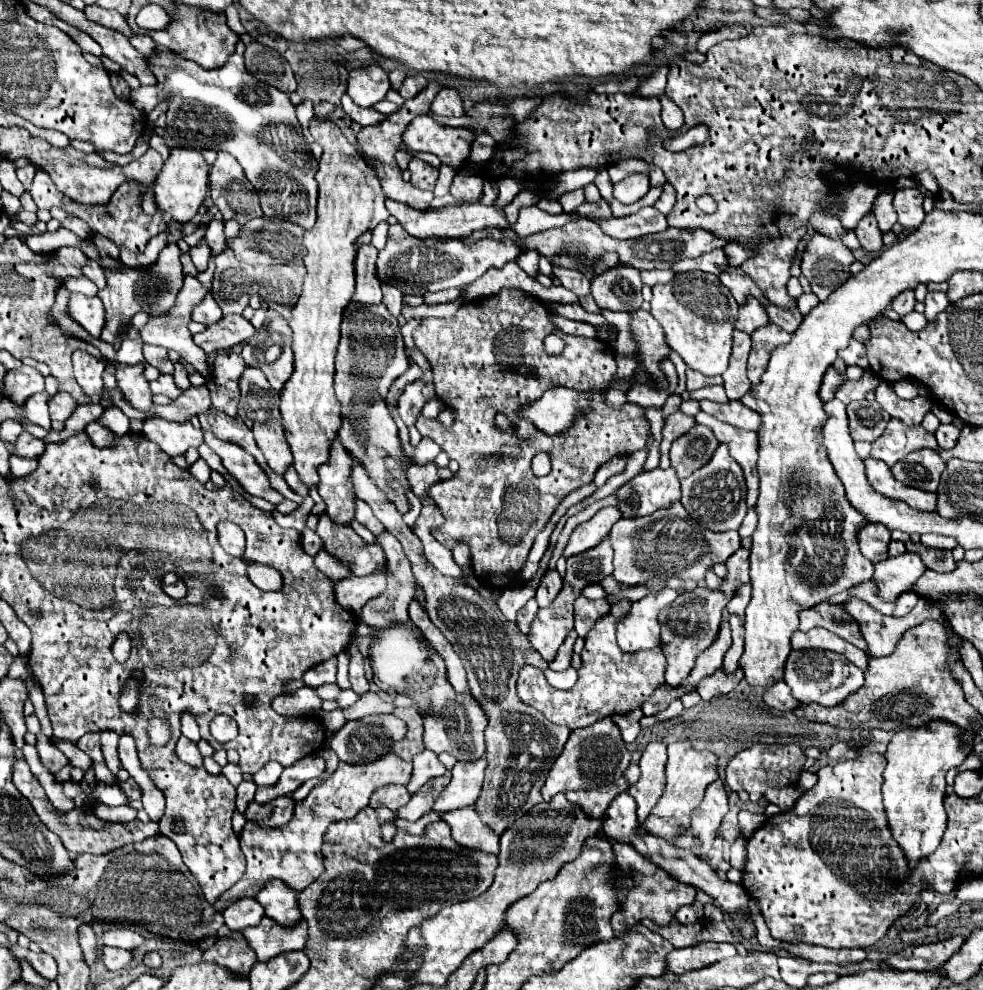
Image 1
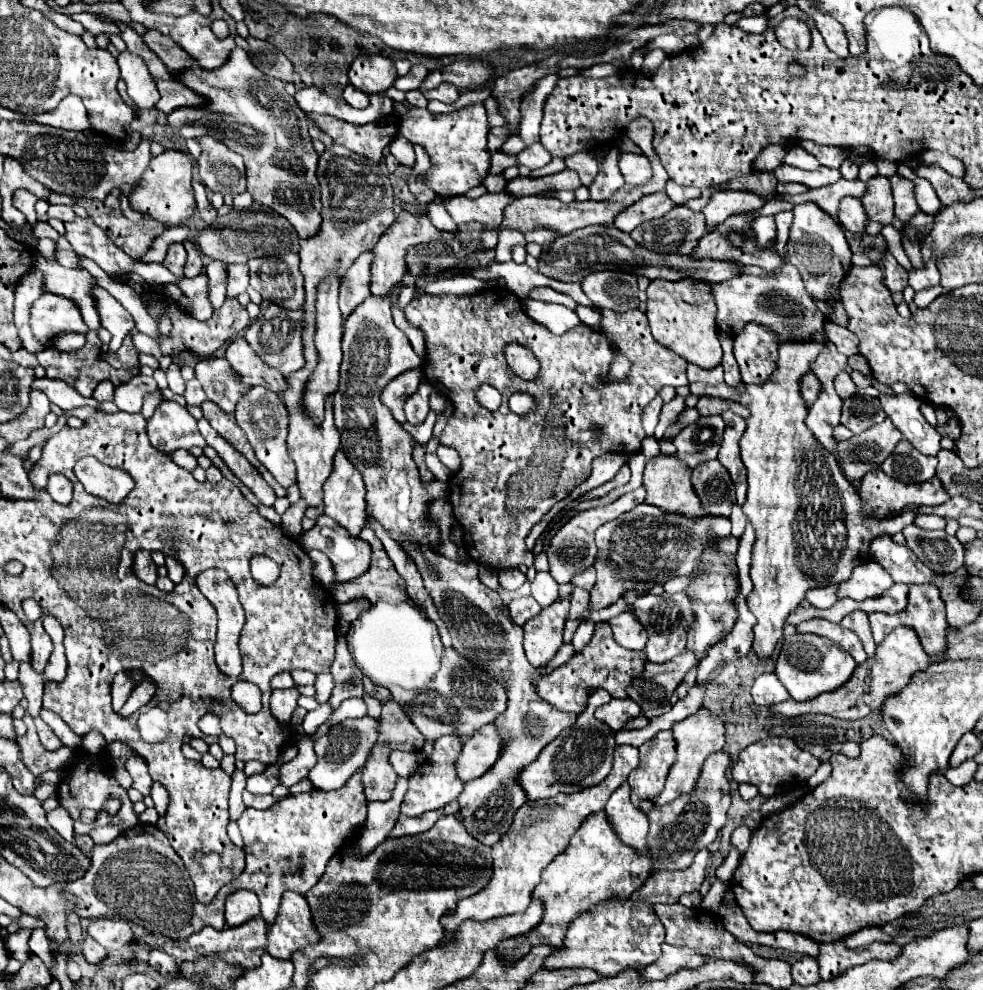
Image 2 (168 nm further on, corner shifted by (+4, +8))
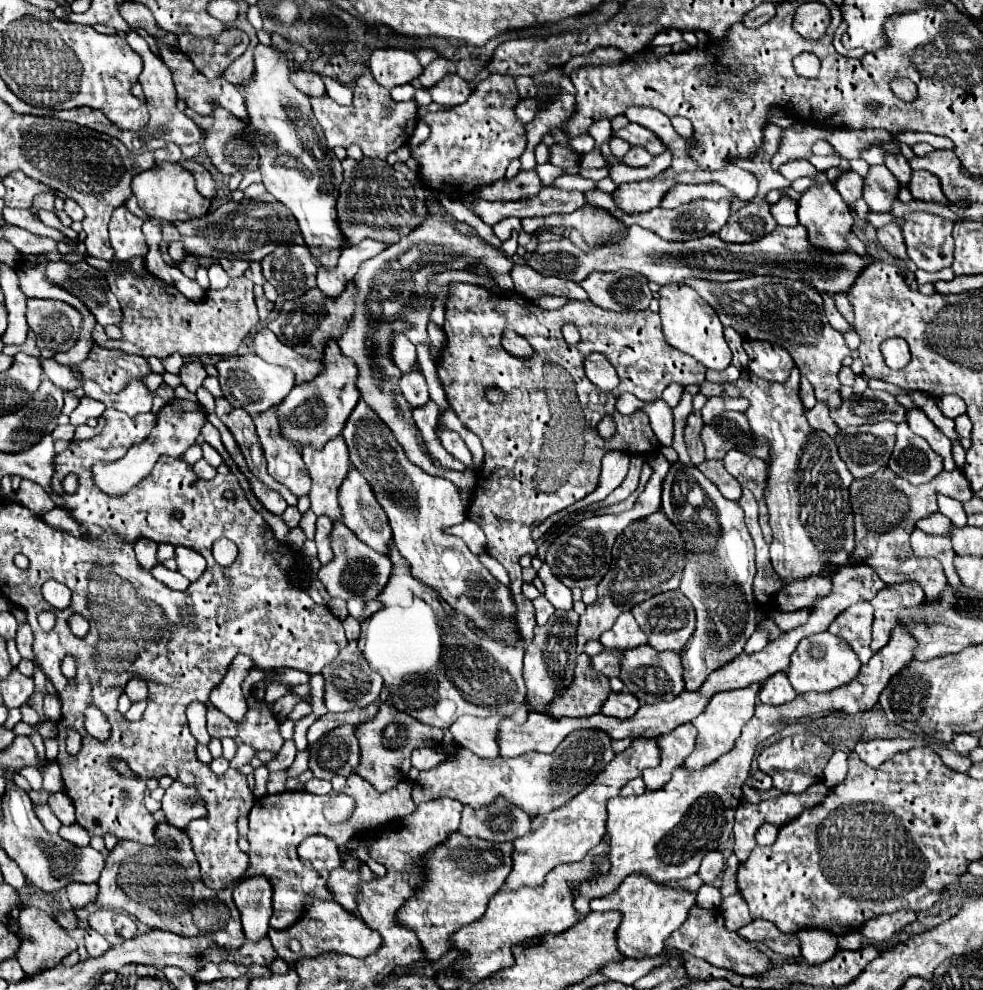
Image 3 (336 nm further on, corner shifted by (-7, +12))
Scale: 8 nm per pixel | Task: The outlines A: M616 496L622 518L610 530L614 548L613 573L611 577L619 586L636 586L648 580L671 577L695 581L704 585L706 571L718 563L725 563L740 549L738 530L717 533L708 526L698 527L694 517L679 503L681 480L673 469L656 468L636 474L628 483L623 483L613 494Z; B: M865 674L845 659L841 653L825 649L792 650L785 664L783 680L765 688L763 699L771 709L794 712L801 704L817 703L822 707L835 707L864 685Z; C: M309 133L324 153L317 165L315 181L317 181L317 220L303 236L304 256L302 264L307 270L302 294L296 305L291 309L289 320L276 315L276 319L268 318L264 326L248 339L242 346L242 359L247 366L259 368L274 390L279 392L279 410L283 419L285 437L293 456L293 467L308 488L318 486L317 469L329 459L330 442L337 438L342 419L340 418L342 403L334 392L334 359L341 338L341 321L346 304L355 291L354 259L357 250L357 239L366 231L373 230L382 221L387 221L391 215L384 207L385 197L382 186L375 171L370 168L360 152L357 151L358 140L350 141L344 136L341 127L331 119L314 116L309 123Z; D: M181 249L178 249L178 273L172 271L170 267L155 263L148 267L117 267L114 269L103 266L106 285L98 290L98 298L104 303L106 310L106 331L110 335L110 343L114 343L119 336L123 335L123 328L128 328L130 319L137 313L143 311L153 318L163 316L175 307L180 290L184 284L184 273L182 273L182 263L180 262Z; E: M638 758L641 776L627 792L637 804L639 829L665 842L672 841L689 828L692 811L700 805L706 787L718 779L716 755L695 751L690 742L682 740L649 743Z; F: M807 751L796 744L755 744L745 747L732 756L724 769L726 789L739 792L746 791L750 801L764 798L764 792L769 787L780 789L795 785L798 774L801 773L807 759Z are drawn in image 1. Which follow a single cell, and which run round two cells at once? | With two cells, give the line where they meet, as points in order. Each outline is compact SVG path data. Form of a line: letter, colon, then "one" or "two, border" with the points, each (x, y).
A: two, border (678, 501), (675, 500), (666, 507), (657, 509), (647, 515), (622, 518)
B: two, border (783, 679), (792, 696), (801, 703)
C: two, border (287, 320), (287, 325), (291, 331), (292, 371), (279, 391)
D: one
E: two, border (667, 743), (662, 792), (645, 819), (639, 823)
F: one

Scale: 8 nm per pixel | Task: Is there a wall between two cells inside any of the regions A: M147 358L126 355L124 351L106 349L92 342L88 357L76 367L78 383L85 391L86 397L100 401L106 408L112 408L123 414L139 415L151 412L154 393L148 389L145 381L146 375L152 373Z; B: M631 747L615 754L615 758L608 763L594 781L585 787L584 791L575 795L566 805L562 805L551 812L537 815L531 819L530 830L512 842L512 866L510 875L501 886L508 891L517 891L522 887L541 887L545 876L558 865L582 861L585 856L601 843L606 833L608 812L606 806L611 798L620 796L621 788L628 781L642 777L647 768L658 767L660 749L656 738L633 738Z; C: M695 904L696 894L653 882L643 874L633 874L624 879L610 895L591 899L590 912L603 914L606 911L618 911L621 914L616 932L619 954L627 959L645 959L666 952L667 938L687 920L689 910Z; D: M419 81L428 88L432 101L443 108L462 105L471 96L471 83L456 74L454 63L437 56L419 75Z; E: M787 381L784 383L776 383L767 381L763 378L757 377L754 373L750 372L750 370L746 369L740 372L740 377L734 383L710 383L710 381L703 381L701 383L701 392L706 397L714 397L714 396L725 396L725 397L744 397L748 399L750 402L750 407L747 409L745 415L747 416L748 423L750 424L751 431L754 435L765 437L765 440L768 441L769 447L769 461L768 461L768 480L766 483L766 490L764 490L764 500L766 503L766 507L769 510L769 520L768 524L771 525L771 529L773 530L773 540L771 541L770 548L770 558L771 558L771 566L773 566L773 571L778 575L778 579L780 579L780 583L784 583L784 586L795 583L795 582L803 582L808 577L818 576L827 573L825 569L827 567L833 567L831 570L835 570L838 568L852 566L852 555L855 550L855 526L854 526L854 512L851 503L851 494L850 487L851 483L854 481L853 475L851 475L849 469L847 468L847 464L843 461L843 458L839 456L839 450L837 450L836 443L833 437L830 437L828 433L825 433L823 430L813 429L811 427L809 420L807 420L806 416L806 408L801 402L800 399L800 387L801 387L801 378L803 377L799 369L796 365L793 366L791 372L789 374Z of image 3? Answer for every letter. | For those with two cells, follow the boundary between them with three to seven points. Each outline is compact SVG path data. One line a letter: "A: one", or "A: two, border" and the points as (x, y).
A: two, border (78, 375), (94, 380), (109, 393), (118, 392), (134, 377), (142, 378)
B: one
C: one
D: two, border (455, 73), (447, 74), (428, 88)
E: one

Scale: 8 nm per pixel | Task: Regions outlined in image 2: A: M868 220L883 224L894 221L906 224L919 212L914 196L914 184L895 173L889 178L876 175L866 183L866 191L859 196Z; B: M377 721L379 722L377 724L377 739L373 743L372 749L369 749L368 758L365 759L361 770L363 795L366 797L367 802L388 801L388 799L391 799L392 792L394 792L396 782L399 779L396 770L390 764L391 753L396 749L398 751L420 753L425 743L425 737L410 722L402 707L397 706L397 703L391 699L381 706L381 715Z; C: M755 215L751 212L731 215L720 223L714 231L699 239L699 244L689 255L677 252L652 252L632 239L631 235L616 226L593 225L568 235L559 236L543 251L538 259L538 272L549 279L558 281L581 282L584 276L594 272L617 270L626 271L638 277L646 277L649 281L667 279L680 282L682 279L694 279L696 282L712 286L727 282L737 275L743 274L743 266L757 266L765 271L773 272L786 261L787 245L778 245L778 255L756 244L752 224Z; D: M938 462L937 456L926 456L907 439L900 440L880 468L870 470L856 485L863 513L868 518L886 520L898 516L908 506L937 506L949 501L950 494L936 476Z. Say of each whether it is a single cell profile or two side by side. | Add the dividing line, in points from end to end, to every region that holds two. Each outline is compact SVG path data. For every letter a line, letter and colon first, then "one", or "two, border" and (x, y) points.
A: two, border (889, 178), (893, 215), (896, 220)
B: one
C: two, border (691, 255), (719, 259), (737, 259), (743, 265)
D: two, border (880, 467), (886, 474), (902, 483), (920, 483), (935, 476)

